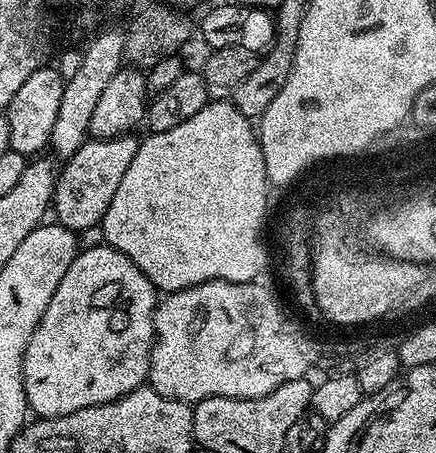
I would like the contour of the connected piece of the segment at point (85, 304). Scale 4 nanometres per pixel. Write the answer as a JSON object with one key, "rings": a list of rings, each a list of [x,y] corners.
{"rings":[[[109,246],[82,248],[75,256],[72,266],[68,266],[68,274],[64,274],[64,278],[60,278],[60,286],[56,286],[56,294],[52,294],[52,302],[48,302],[48,310],[44,310],[44,318],[40,318],[40,326],[36,326],[32,338],[28,338],[28,346],[24,350],[24,362],[22,363],[27,409],[35,417],[51,420],[64,414],[76,414],[76,410],[84,410],[88,406],[110,404],[113,400],[119,400],[124,394],[143,387],[150,375],[150,351],[154,345],[155,307],[156,289],[153,282],[123,252]]]}

